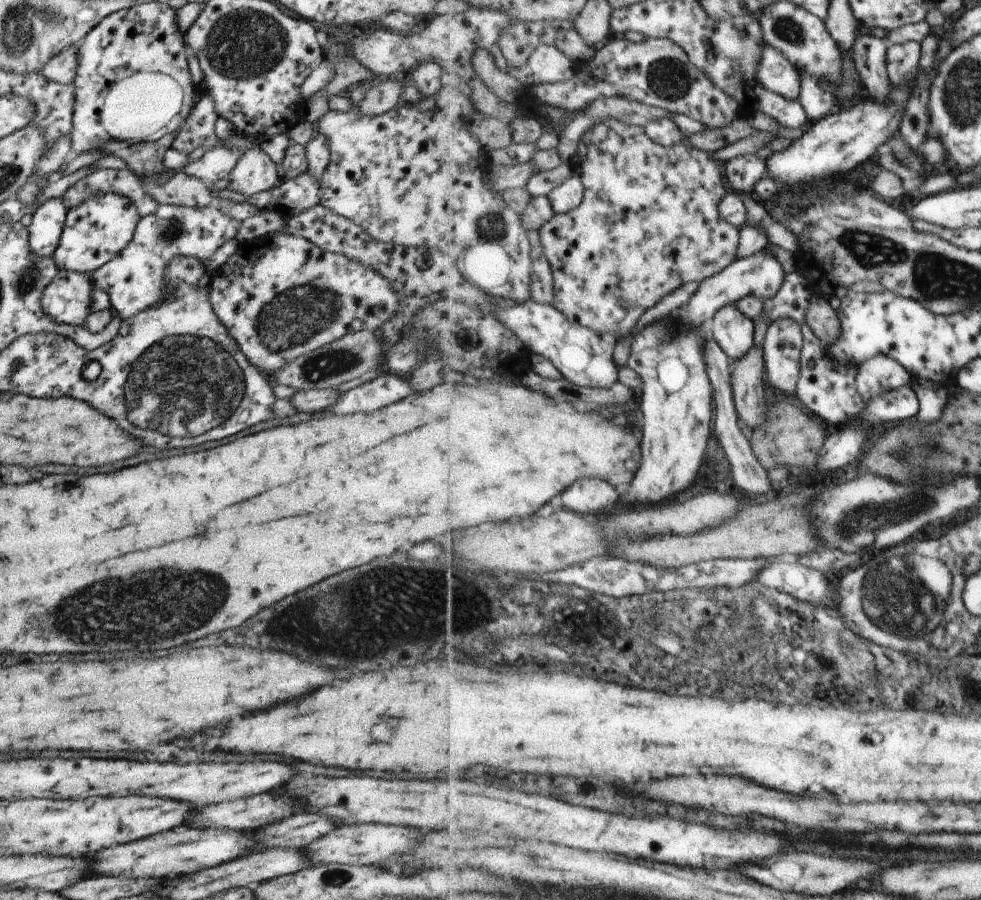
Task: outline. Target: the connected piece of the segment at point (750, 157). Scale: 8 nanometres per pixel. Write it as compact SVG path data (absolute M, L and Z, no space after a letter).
M755 153L731 158L723 169L731 188L741 195L750 195L757 184L769 176L767 160L761 160Z

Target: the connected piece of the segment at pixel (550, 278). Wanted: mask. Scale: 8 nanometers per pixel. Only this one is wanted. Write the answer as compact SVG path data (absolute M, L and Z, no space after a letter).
M535 230L530 234L533 242L533 293L532 300L540 304L552 305L556 300L554 289L554 275L552 265L544 254L540 242L540 232Z

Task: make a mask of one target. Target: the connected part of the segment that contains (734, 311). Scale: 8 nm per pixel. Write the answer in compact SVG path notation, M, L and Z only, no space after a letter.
M735 305L723 308L713 320L713 336L720 348L735 362L755 347L755 324Z

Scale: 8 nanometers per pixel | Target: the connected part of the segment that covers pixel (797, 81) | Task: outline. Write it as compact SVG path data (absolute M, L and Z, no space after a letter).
M763 44L759 69L755 74L765 89L800 102L801 74L781 50Z

